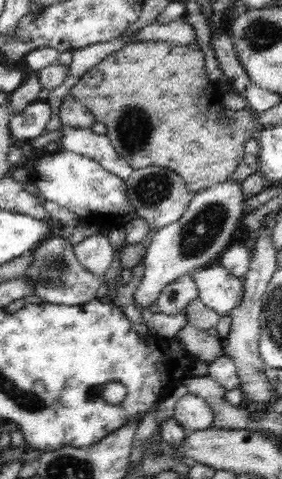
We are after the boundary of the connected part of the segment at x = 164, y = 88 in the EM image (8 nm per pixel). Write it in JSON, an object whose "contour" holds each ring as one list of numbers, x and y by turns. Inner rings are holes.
{"contour":[[146,40,129,42,123,46,120,50,114,51,107,55,100,63,92,67,92,69,86,71,78,80,77,83,72,87,69,92,69,96,74,97,84,107,88,108,88,111,95,117,95,121,100,121,106,125,106,135,110,138,112,147,116,150,116,153,131,164,133,169,142,169,150,165,158,165,175,171,187,185,188,191,196,194,199,191,208,189,218,183,224,183,228,181,233,175,233,171,240,168,243,164,243,158,248,154,245,152,244,143,248,141,248,137,253,137,257,130,255,121,256,114,249,107,239,109,238,111,232,108,226,108,224,105,220,105,221,95,223,91,217,90,212,82,210,82,210,74,206,70,204,64,204,51,198,46,192,46,192,44,180,45,166,40]]}

